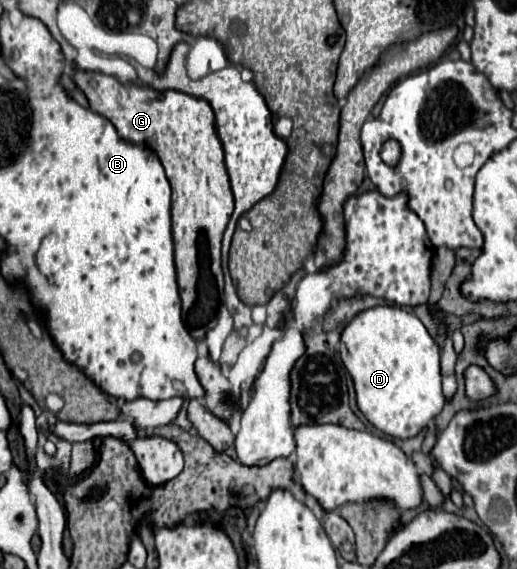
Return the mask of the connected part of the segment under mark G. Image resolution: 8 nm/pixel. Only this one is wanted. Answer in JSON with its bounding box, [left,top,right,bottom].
[74,72,234,342]

